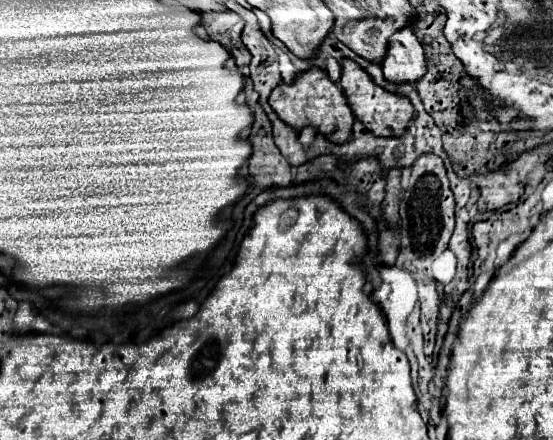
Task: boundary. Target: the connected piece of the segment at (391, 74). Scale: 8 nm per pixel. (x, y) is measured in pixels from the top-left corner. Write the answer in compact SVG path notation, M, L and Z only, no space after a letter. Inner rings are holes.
M412 26L398 30L390 38L388 54L382 64L384 78L394 84L414 84L426 74L424 48L412 32Z

